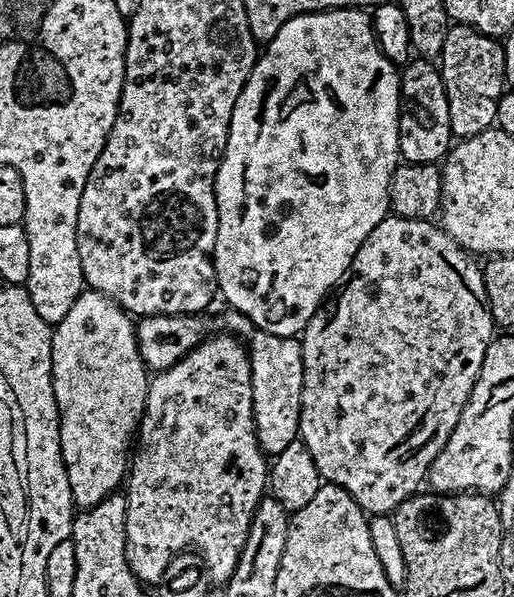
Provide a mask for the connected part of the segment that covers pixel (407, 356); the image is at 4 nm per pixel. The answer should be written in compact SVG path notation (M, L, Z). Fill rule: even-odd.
M395 215L381 219L378 227L370 231L362 247L358 247L347 273L344 274L343 281L336 286L331 295L324 298L324 304L310 318L302 334L304 386L300 404L299 440L303 441L310 455L314 455L314 463L318 467L321 478L333 485L341 485L368 515L391 514L393 509L397 509L407 497L412 496L425 484L429 467L432 466L434 459L440 454L442 447L454 431L455 417L462 415L462 407L466 407L470 391L480 374L486 347L494 339L494 326L491 320L485 317L488 300L486 299L483 268L472 262L475 260L468 250L461 247L443 227L439 224L432 224L436 223L431 220L415 221ZM451 357L460 364L460 373L452 377L453 383L460 386L457 389L448 390L444 386L448 377L444 374L443 365L444 361L450 360Z

